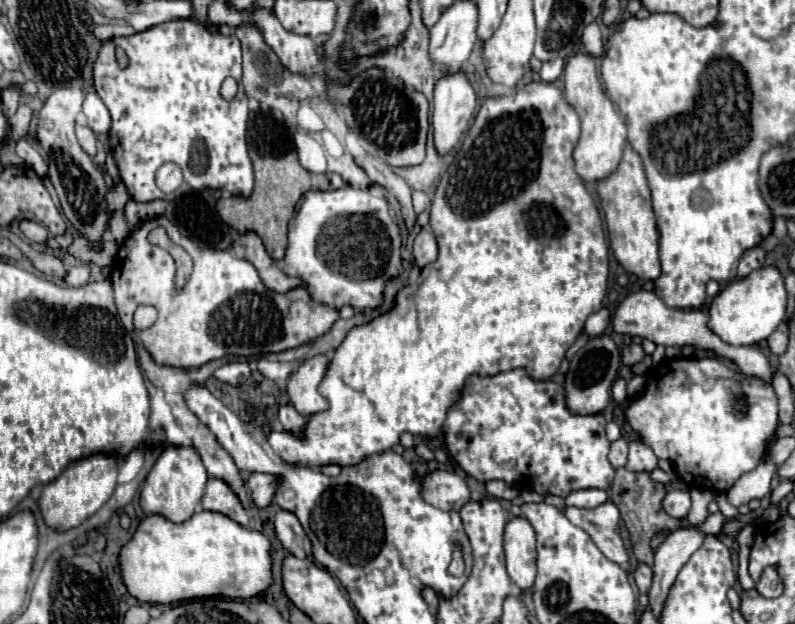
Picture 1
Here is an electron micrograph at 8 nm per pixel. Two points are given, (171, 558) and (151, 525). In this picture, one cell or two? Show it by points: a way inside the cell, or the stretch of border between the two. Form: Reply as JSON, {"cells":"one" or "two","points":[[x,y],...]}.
{"cells":"one","points":[[167,541]]}

